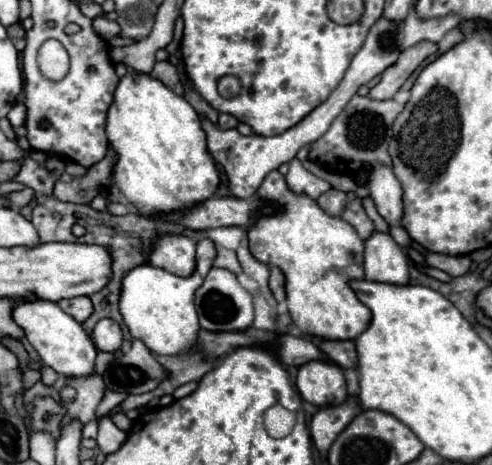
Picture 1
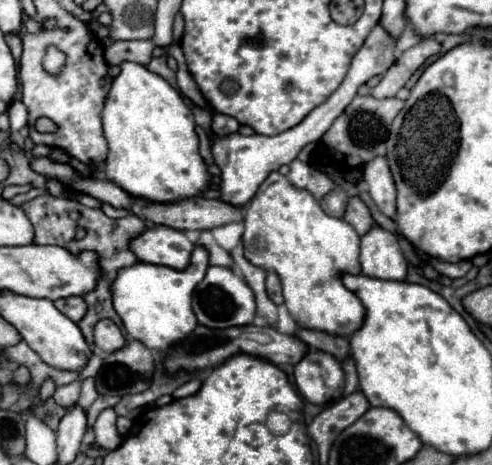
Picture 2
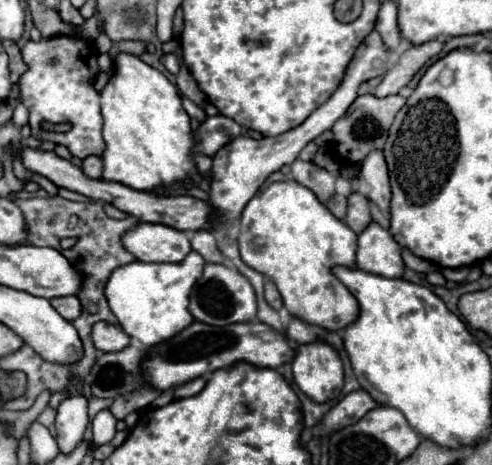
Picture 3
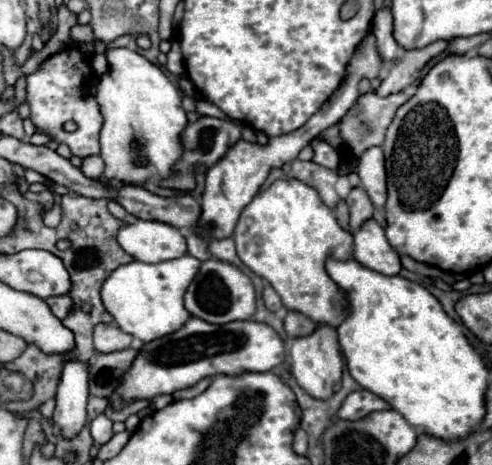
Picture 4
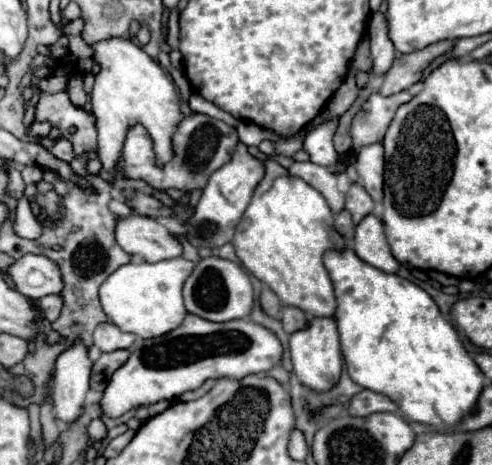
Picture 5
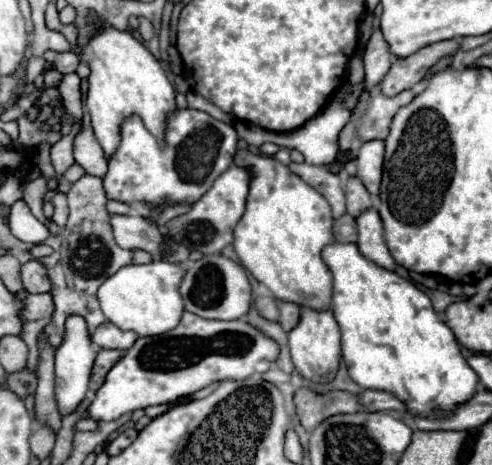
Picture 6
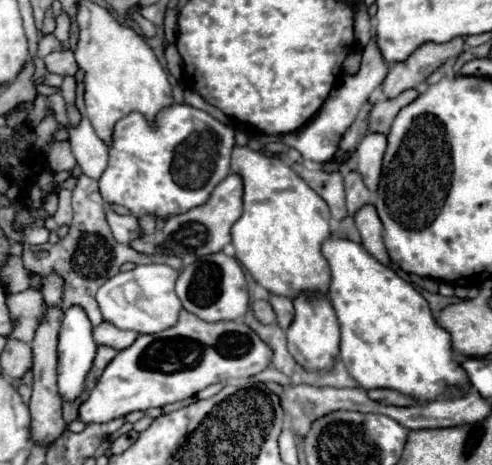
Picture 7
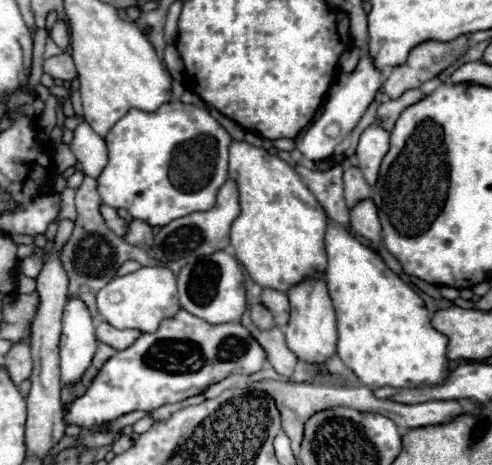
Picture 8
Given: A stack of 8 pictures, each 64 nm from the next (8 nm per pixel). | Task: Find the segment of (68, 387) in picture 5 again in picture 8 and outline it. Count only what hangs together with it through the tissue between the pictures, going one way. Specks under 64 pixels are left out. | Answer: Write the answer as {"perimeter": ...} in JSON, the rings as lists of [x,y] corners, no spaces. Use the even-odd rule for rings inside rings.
{"perimeter":[[[70,298],[64,308],[62,336],[60,336],[60,382],[74,386],[92,364],[98,340],[94,336],[94,322],[86,304]]]}

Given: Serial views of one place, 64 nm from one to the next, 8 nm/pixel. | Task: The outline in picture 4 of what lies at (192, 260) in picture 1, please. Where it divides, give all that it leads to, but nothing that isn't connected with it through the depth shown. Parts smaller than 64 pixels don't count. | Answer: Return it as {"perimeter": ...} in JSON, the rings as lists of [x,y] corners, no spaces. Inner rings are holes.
{"perimeter":[[[136,220],[118,232],[118,244],[140,262],[164,262],[188,252],[186,238],[170,224]]]}

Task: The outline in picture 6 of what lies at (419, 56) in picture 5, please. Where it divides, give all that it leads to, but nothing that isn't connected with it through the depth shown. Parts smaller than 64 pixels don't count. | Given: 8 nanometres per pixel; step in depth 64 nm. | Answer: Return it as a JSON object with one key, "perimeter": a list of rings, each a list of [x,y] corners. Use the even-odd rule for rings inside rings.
{"perimeter":[[[442,40],[440,44],[424,46],[420,52],[414,52],[406,58],[394,58],[390,72],[382,80],[382,94],[384,96],[396,96],[402,90],[412,88],[416,82],[420,82],[426,72],[448,54],[456,54],[460,42],[458,40]]]}

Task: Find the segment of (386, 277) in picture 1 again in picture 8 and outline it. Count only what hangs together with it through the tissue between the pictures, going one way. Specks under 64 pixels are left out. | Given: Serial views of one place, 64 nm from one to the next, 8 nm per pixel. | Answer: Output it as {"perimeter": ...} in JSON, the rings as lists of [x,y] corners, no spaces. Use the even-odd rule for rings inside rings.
{"perimeter":[[[362,200],[350,210],[350,226],[370,242],[370,248],[378,254],[382,246],[382,226],[372,200]]]}

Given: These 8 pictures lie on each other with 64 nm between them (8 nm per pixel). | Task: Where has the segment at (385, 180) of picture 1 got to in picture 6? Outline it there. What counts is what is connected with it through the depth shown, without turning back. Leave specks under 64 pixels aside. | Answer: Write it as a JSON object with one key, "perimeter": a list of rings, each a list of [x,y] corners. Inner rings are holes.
{"perimeter":[[[370,140],[364,142],[358,150],[356,166],[358,166],[358,180],[366,186],[372,196],[380,194],[380,180],[382,180],[382,160],[384,160],[384,142]]]}

